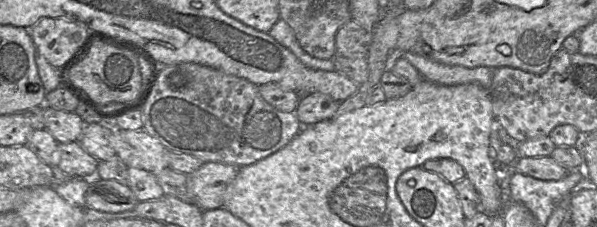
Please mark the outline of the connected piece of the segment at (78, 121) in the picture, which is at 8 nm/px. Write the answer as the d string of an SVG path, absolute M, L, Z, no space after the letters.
M43 105L45 129L60 143L78 142L83 128L83 120L75 112L55 110Z

